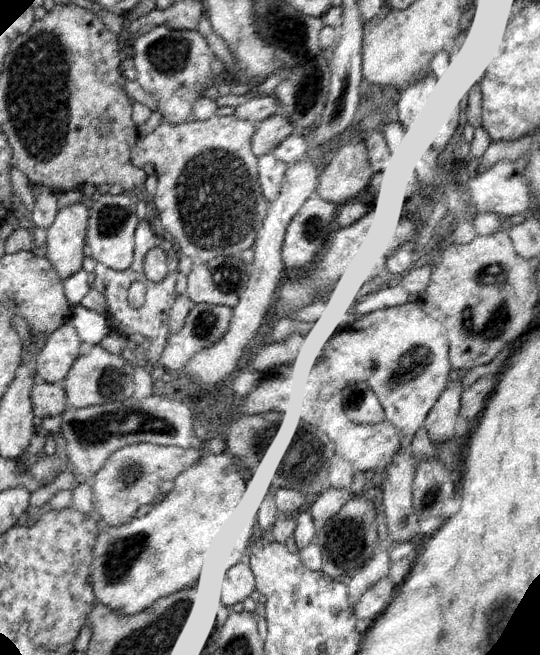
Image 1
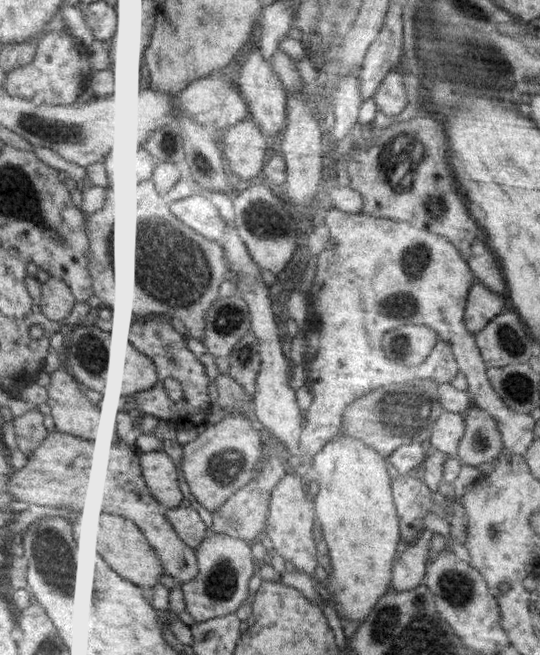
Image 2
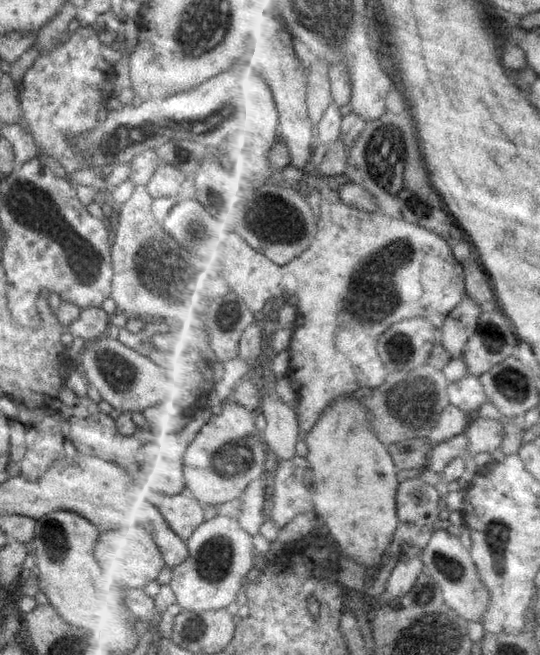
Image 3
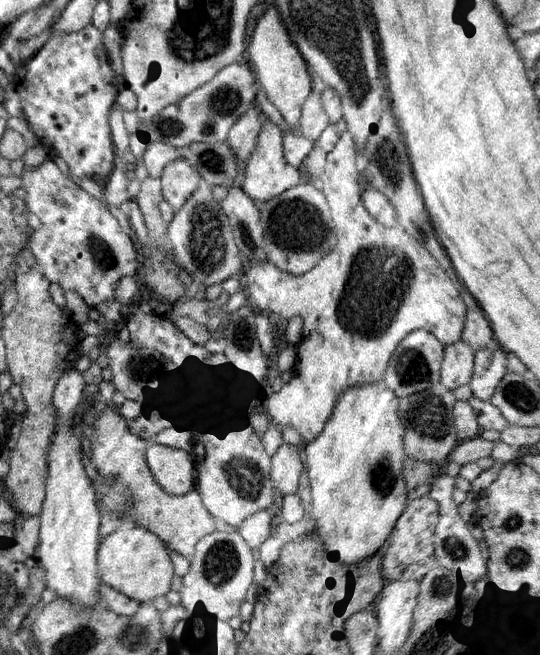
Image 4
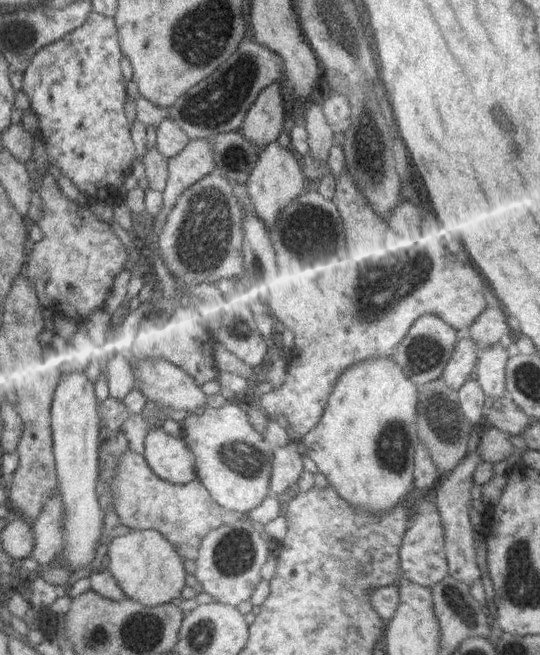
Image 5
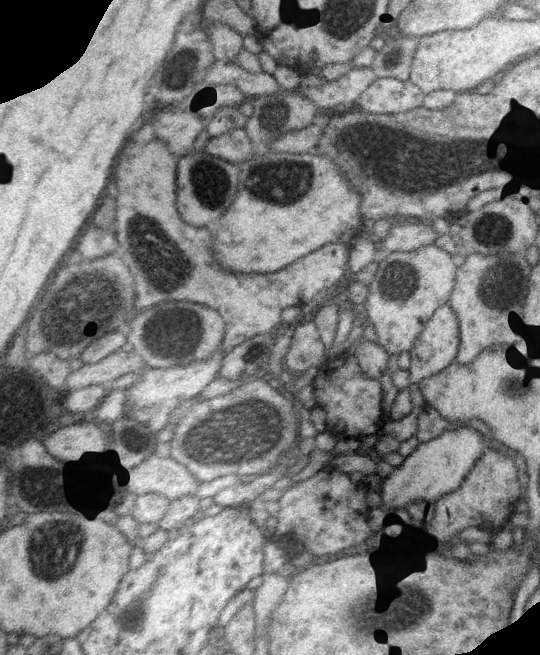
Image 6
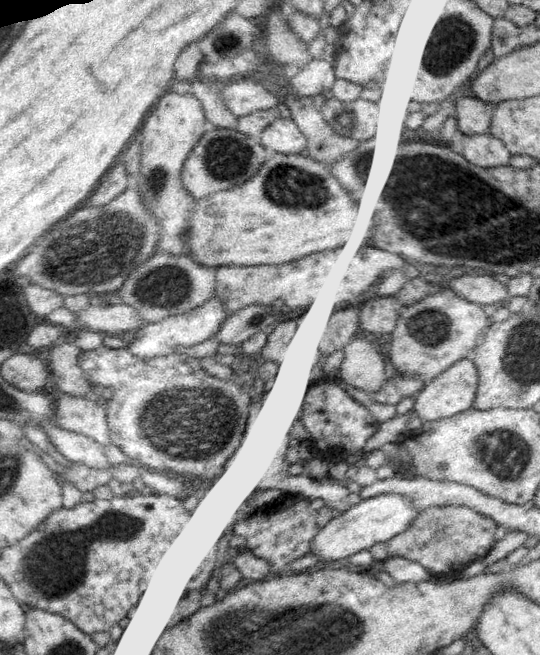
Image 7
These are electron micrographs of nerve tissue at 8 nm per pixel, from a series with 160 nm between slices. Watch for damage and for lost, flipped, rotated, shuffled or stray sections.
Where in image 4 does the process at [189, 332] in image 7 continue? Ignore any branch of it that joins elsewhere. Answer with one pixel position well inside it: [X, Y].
[267, 176]

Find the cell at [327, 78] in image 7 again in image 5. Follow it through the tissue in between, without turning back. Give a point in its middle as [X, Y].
[491, 377]

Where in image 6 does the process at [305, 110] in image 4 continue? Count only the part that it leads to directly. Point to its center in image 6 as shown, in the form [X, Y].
[104, 370]

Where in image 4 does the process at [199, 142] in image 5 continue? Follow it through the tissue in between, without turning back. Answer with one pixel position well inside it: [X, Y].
[180, 181]

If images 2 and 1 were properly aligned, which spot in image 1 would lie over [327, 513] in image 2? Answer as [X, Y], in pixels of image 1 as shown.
[177, 493]

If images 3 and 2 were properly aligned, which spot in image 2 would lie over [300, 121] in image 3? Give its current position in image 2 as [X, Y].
[312, 129]

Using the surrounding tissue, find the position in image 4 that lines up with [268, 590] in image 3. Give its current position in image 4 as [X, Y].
[260, 612]

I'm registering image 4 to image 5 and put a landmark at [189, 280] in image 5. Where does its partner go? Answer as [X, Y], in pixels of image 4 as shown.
[198, 289]

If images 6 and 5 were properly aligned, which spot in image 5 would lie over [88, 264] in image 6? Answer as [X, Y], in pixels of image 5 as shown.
[410, 206]

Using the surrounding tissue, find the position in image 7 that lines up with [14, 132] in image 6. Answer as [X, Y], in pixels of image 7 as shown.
[71, 67]

